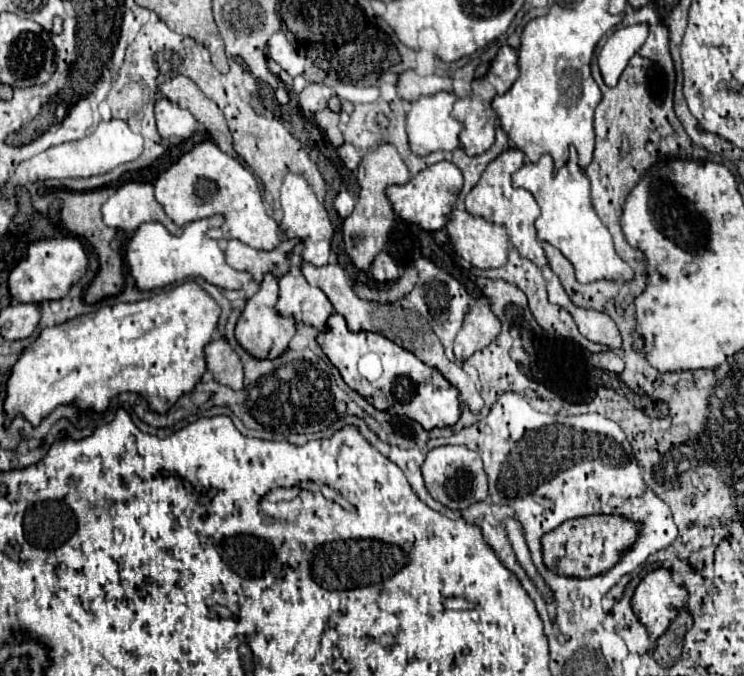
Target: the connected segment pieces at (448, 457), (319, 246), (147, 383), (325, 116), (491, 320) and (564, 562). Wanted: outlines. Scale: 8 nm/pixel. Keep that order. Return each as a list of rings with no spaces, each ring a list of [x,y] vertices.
[[[439,446],[427,452],[423,462],[423,478],[429,494],[451,510],[465,510],[475,502],[487,498],[487,476],[483,472],[481,456],[465,446]]]
[[[289,172],[283,180],[281,186],[281,206],[283,206],[283,220],[281,220],[281,230],[285,232],[287,238],[301,238],[305,244],[303,250],[303,260],[311,262],[315,266],[325,266],[329,263],[329,256],[332,251],[331,241],[334,235],[334,227],[331,226],[331,220],[327,216],[325,206],[317,200],[313,188],[305,180],[303,174],[293,174]]]
[[[189,280],[147,300],[109,304],[59,326],[45,328],[37,342],[33,342],[13,366],[5,398],[7,424],[17,414],[23,414],[33,426],[39,426],[39,422],[59,404],[71,402],[79,408],[95,408],[97,412],[103,412],[111,398],[121,392],[137,392],[149,402],[151,410],[167,414],[183,394],[189,394],[195,388],[207,370],[203,348],[213,340],[219,316],[219,304],[197,282]]]
[[[325,108],[325,110],[321,110],[321,112],[315,114],[315,122],[319,124],[321,130],[327,132],[327,138],[329,138],[329,142],[335,148],[343,144],[343,132],[339,130],[339,114],[335,114],[329,108]]]
[[[481,296],[465,316],[463,328],[455,338],[457,362],[465,362],[473,352],[489,346],[501,332],[501,322],[493,314],[489,298]]]
[[[591,514],[583,518],[573,518],[563,522],[553,532],[545,534],[543,544],[543,558],[545,564],[555,570],[557,574],[565,576],[577,576],[577,578],[589,578],[597,576],[609,568],[613,568],[621,556],[635,546],[641,532],[641,524],[625,518],[625,516],[613,516],[613,514]]]

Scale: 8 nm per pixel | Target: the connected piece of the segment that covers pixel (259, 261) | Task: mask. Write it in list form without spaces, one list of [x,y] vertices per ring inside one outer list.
[[[299,239],[287,240],[281,242],[277,248],[273,248],[271,252],[265,252],[255,250],[239,240],[229,240],[225,256],[229,266],[233,266],[235,270],[251,272],[255,282],[261,282],[268,272],[275,274],[277,278],[288,272],[290,265],[288,256],[299,242]]]

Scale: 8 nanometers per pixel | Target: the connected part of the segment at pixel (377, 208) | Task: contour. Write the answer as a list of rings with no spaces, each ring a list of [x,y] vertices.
[[[387,142],[379,144],[373,152],[367,152],[363,156],[363,160],[359,164],[359,172],[357,172],[357,182],[361,188],[359,200],[357,200],[353,212],[343,222],[345,250],[359,270],[369,270],[369,266],[373,262],[373,254],[377,254],[377,250],[383,250],[383,242],[390,233],[391,224],[395,220],[391,202],[385,194],[387,186],[405,184],[405,182],[409,182],[409,178],[411,178],[411,174],[393,144],[387,144]]]

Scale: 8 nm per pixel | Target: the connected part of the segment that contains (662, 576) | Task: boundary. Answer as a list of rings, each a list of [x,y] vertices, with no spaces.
[[[669,570],[649,572],[633,594],[633,608],[645,624],[649,636],[657,640],[687,604],[687,588],[673,582]]]

